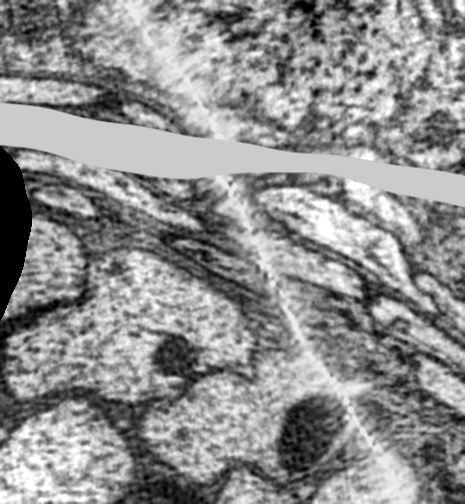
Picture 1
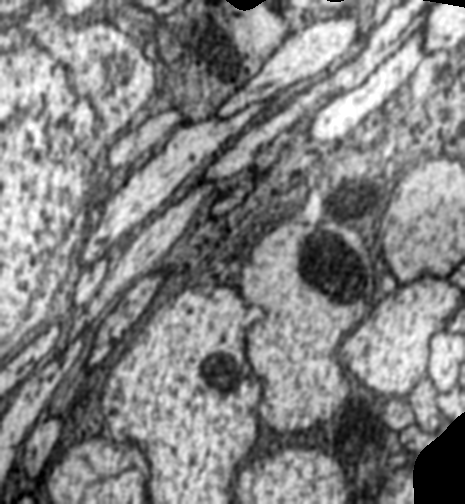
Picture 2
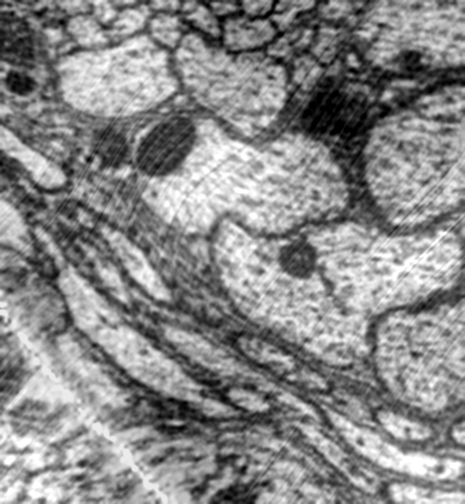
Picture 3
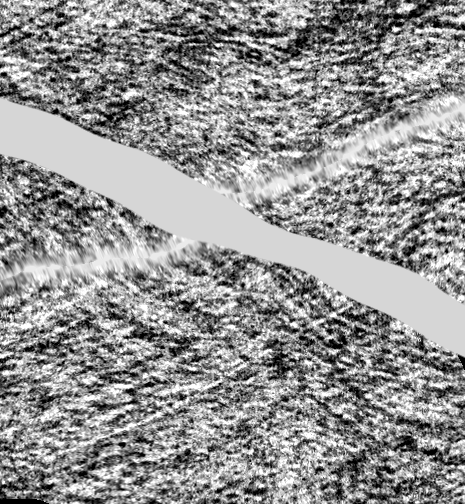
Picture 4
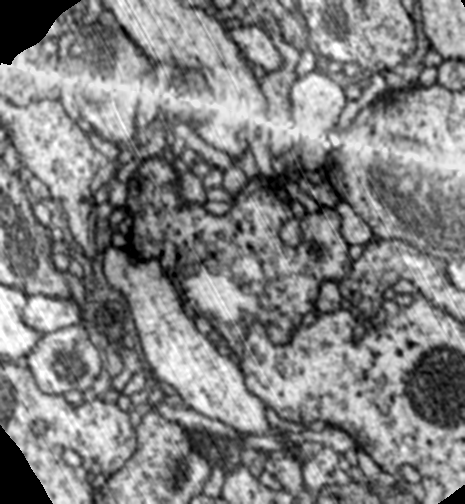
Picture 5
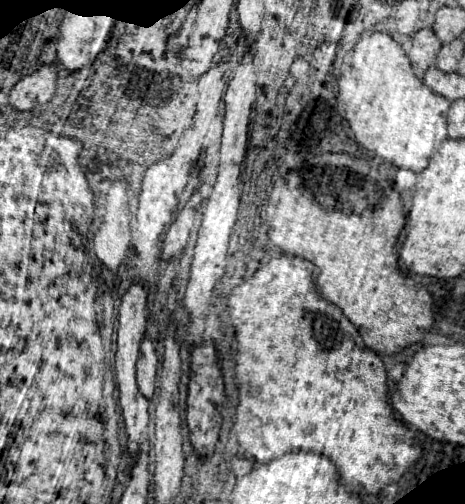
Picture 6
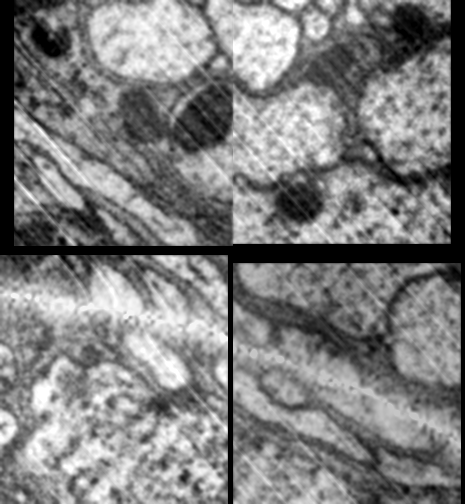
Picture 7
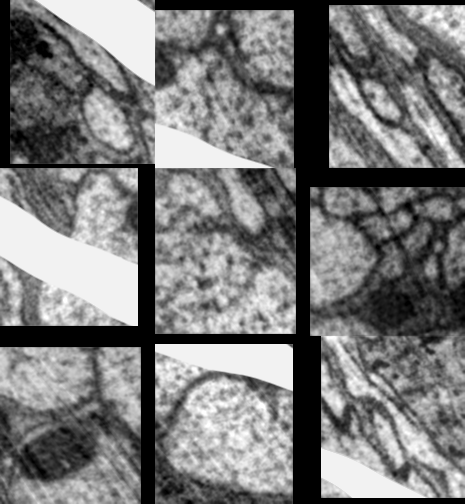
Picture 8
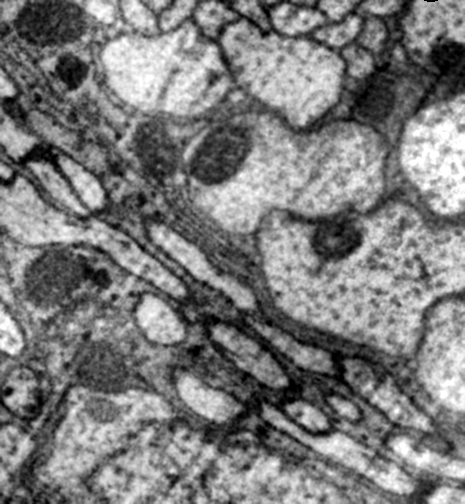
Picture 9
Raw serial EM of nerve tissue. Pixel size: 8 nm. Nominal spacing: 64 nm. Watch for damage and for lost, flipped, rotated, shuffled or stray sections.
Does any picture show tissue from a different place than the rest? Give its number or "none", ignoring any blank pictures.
5

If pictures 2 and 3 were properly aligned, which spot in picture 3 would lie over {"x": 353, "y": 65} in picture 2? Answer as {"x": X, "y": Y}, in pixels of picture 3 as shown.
{"x": 0, "y": 171}

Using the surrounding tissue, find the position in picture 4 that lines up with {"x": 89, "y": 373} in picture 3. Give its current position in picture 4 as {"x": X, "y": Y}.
{"x": 112, "y": 328}

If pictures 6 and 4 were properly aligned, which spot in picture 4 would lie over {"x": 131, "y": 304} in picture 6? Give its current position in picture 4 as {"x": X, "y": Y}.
{"x": 202, "y": 345}

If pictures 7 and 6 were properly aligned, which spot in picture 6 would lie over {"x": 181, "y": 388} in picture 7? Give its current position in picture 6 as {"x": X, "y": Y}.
{"x": 102, "y": 271}

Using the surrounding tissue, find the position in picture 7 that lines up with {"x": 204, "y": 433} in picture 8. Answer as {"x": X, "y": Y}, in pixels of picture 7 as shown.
{"x": 420, "y": 339}

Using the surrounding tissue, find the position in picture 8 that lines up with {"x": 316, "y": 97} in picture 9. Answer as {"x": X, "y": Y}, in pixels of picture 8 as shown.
{"x": 335, "y": 281}

